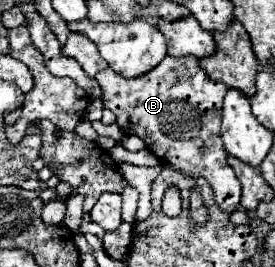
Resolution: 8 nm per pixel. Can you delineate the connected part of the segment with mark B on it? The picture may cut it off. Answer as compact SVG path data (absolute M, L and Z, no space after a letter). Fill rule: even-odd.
M167 56L151 72L127 80L117 76L111 68L101 70L95 76L103 92L103 104L117 116L117 124L125 134L143 138L147 148L167 166L173 166L185 174L203 176L213 192L215 202L225 212L233 212L240 206L241 184L227 164L227 152L221 144L221 136L213 136L213 86L225 86L213 82L193 56L173 58Z

